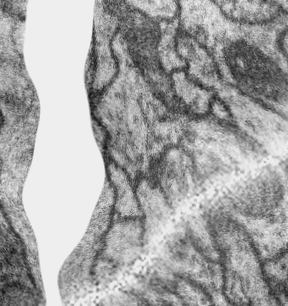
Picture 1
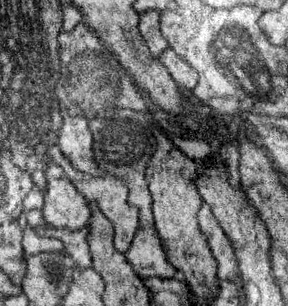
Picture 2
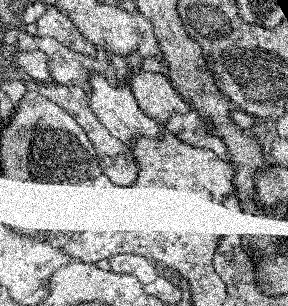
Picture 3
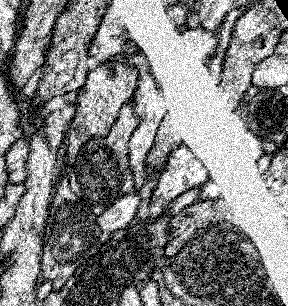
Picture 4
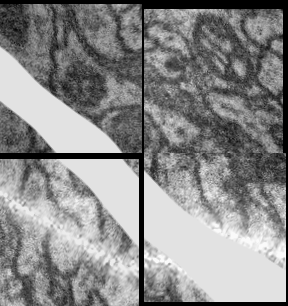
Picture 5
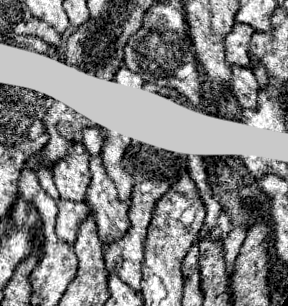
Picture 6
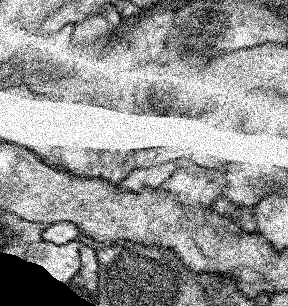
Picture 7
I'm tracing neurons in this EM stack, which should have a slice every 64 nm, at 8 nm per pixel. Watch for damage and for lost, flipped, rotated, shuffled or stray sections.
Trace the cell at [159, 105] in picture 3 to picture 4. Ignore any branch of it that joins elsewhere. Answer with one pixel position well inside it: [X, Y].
[183, 171]

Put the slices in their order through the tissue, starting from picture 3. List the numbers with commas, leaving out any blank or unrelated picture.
3, 1, 7, 5, 6, 2, 4

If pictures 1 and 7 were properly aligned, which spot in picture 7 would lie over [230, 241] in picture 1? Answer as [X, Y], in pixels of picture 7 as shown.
[251, 68]

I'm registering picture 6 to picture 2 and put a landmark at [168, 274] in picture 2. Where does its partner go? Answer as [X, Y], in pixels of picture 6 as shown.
[135, 290]

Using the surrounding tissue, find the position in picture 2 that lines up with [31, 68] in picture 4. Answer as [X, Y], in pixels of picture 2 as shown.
[241, 146]

